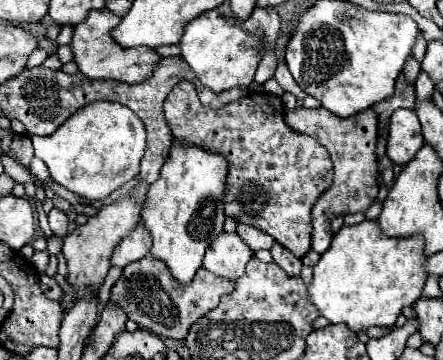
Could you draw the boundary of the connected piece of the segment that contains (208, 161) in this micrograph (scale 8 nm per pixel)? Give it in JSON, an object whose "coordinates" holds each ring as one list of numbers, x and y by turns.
{"coordinates":[[173,142,159,180,149,186,141,222,153,240,151,254,163,260,171,276,181,284,191,284,195,272,201,268,207,246,223,232,225,176,227,160,223,156]]}

